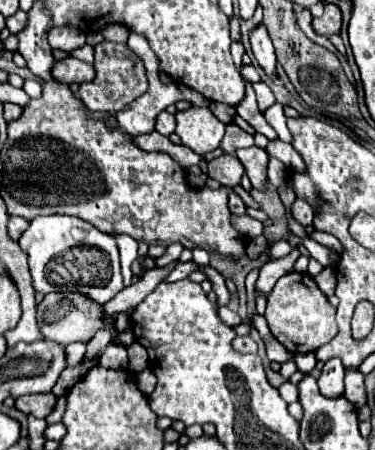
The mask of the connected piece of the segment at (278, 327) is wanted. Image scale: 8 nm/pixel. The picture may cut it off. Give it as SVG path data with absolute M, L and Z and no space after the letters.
M291 272L275 284L273 292L267 300L265 320L269 324L271 334L287 348L291 354L307 354L315 352L319 346L331 342L337 336L335 308L327 300L327 296L315 286L315 280L309 278L309 286L303 284L305 274Z

